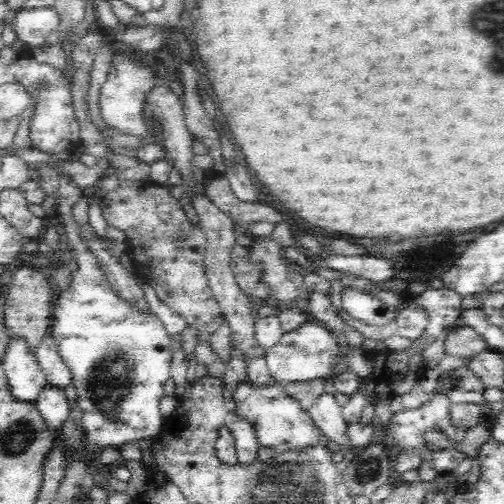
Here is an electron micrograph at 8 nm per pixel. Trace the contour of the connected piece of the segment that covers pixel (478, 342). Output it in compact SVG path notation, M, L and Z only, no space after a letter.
M458 325L455 331L450 331L447 334L447 338L445 341L446 352L450 356L461 356L462 358L466 356L476 356L481 352L488 351L488 343L486 340L474 329L470 326Z

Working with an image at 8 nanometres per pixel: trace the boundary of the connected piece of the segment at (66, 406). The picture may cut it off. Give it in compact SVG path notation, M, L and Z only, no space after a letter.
M47 386L36 398L34 406L46 425L46 432L57 437L72 410L72 400L69 394L56 387Z

